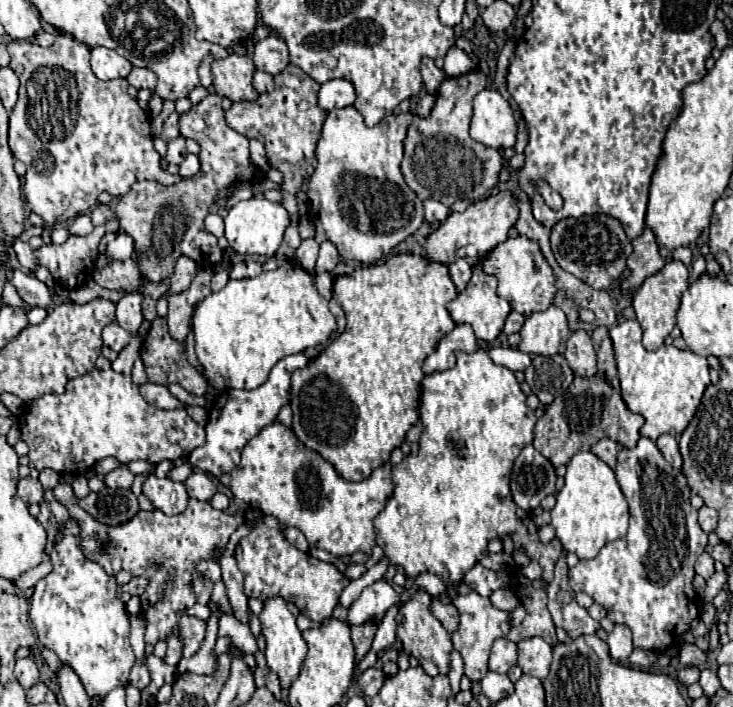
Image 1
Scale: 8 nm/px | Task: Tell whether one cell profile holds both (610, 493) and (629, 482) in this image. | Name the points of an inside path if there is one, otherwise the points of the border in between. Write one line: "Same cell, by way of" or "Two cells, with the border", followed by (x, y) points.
Two cells, with the border (580, 560), (596, 558), (600, 550), (608, 542), (624, 538), (628, 531), (628, 501), (618, 484), (615, 469)

